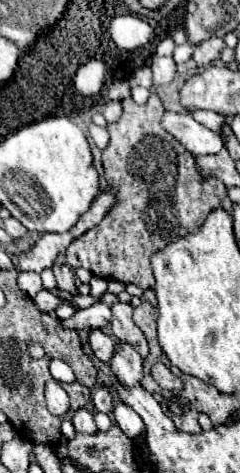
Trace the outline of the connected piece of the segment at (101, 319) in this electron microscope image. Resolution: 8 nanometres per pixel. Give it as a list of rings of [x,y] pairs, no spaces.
[[[95,302],[85,310],[75,312],[69,320],[63,320],[65,328],[73,328],[73,330],[93,330],[93,328],[105,328],[111,320],[111,308],[103,302]]]

